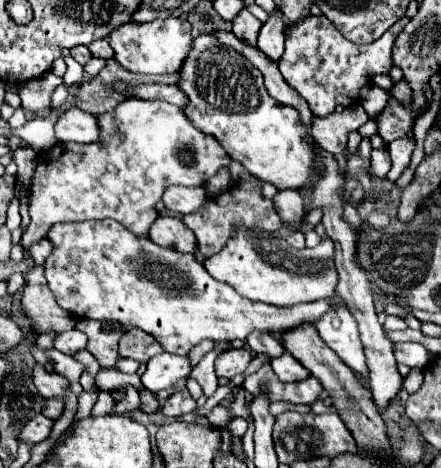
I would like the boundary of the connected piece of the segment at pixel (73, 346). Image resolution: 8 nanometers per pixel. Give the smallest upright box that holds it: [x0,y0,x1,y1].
[55,329,87,355]

